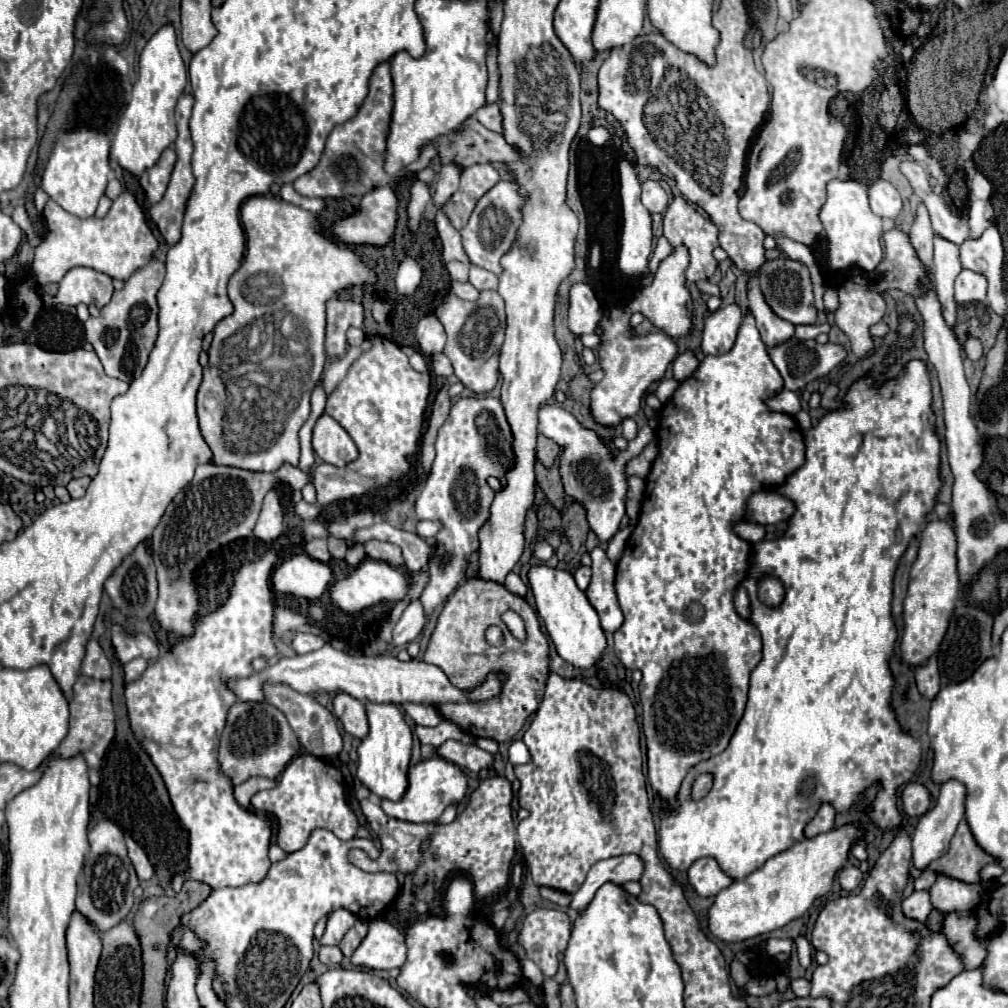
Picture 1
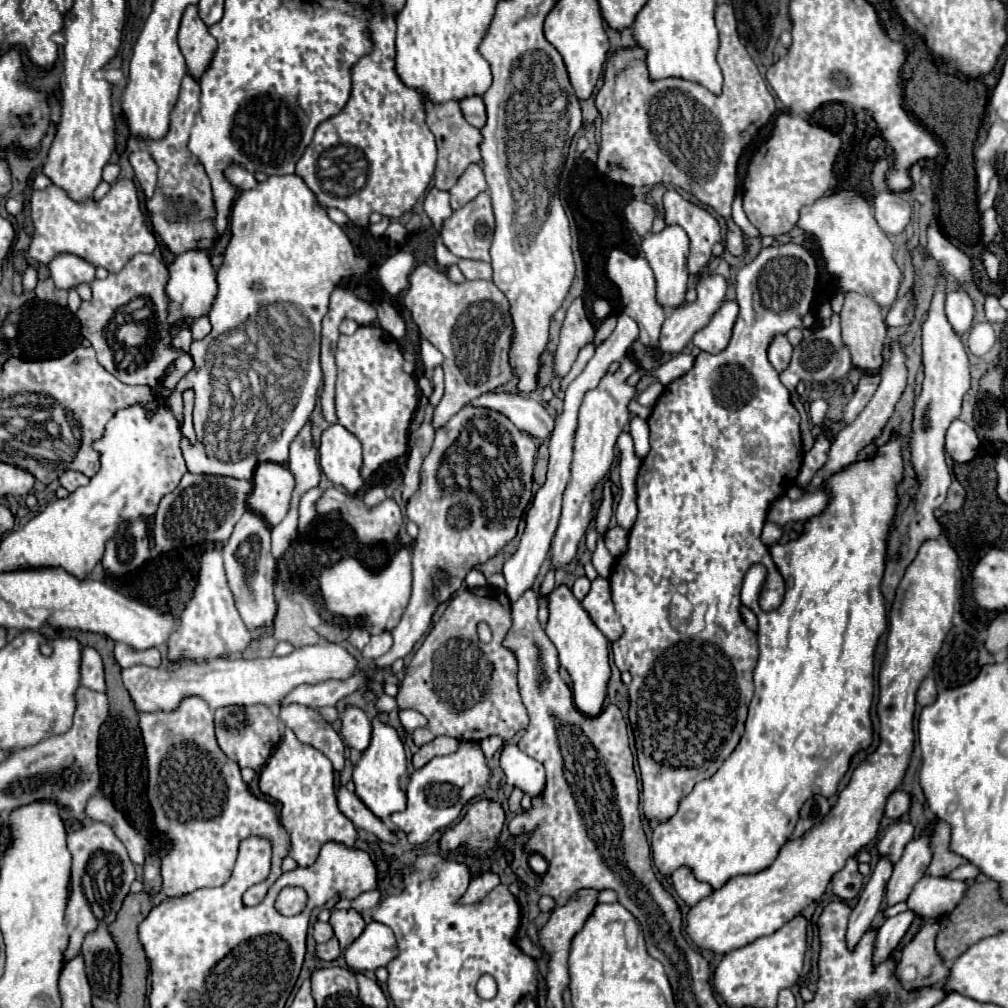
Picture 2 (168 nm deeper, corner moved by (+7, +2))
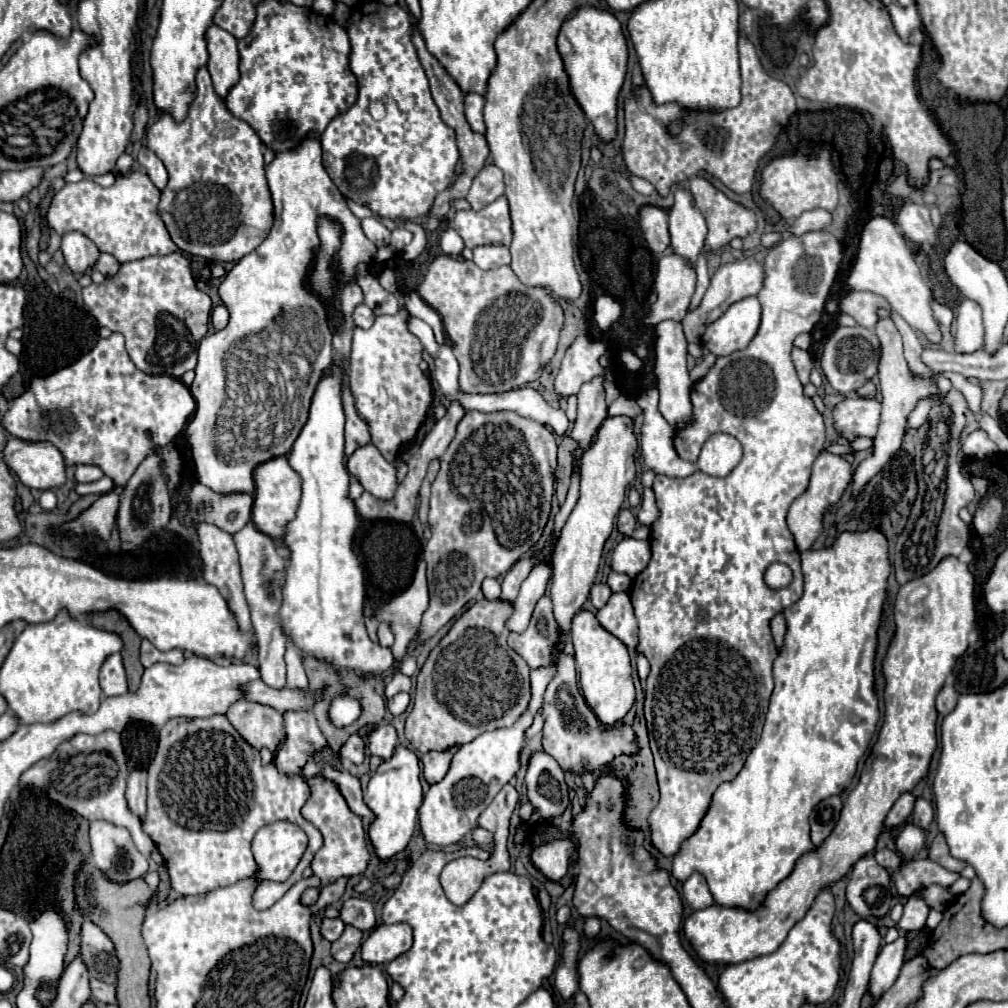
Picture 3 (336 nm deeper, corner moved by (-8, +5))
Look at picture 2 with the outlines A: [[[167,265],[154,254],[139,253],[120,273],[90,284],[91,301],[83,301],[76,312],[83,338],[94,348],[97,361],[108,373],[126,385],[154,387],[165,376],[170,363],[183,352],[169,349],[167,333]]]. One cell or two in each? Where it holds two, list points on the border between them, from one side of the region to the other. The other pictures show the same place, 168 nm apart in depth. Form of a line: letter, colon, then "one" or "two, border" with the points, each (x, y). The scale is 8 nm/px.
A: one

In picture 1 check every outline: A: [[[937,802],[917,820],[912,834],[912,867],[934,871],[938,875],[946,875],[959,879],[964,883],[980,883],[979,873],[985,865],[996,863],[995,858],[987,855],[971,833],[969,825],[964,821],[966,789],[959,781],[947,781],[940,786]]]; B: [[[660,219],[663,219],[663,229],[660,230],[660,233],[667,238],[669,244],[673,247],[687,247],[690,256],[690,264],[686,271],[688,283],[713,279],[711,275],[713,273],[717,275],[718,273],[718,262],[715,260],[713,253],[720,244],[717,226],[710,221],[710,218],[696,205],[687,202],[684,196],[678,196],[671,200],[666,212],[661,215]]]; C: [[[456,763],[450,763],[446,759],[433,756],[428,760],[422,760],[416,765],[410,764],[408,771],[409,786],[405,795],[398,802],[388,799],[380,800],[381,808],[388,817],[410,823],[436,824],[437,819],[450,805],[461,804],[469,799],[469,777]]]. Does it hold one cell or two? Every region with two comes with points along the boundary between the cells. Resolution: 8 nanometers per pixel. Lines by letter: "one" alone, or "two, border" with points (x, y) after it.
A: two, border (963, 820), (956, 826), (946, 852), (932, 861), (928, 865), (929, 867)
B: one
C: one

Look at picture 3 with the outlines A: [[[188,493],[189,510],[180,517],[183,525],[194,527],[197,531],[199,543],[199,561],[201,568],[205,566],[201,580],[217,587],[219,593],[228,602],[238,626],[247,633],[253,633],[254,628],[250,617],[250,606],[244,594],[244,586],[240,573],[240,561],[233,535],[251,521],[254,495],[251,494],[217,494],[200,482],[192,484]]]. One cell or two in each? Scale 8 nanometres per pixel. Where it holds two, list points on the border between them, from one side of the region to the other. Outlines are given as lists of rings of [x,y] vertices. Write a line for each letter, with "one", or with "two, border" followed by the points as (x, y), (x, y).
A: two, border (194, 526), (193, 523), (196, 520), (202, 520), (214, 524), (231, 534)

